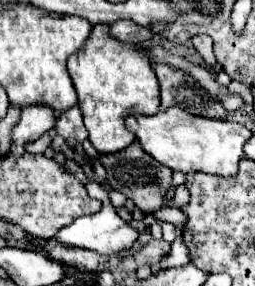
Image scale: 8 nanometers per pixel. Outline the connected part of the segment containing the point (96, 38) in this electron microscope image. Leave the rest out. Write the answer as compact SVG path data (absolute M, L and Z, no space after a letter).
M95 24L83 50L75 52L67 60L67 68L79 96L79 108L89 130L89 140L99 154L119 152L135 140L135 134L125 128L125 118L129 114L155 114L159 110L159 82L151 60L147 54L139 54L139 46L115 40L107 26L109 24Z

